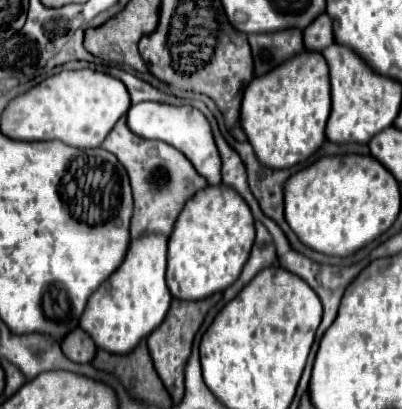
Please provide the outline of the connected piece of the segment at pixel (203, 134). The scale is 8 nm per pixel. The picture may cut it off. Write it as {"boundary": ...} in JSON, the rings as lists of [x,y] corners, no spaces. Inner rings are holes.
{"boundary":[[[142,101],[128,109],[128,127],[144,137],[144,139],[158,139],[164,143],[170,143],[172,147],[180,149],[192,165],[198,169],[202,177],[206,177],[208,185],[218,185],[220,179],[220,155],[212,137],[212,129],[208,119],[202,111],[198,111],[192,105],[168,105],[158,101]]]}

